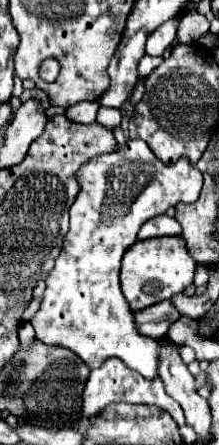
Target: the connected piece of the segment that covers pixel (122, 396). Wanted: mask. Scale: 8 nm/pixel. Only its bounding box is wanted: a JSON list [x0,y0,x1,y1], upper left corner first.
[82,358,184,424]

